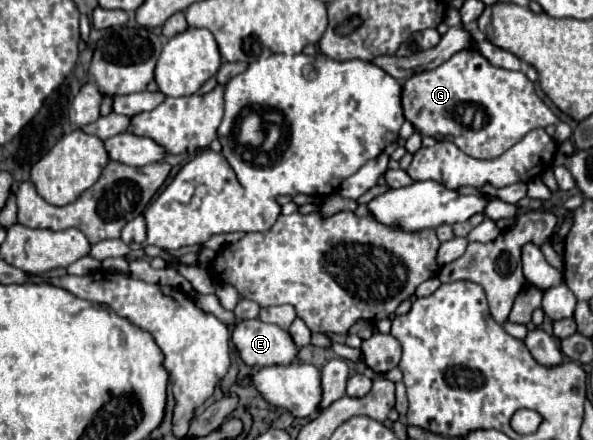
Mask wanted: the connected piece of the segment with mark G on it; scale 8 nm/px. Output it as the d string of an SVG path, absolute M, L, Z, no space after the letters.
M474 48L460 50L442 66L406 80L402 106L406 120L410 120L422 136L432 136L438 142L450 140L462 152L480 160L498 158L530 130L546 128L548 124L556 126L561 142L572 134L571 127L556 118L538 98L526 74L492 66Z

